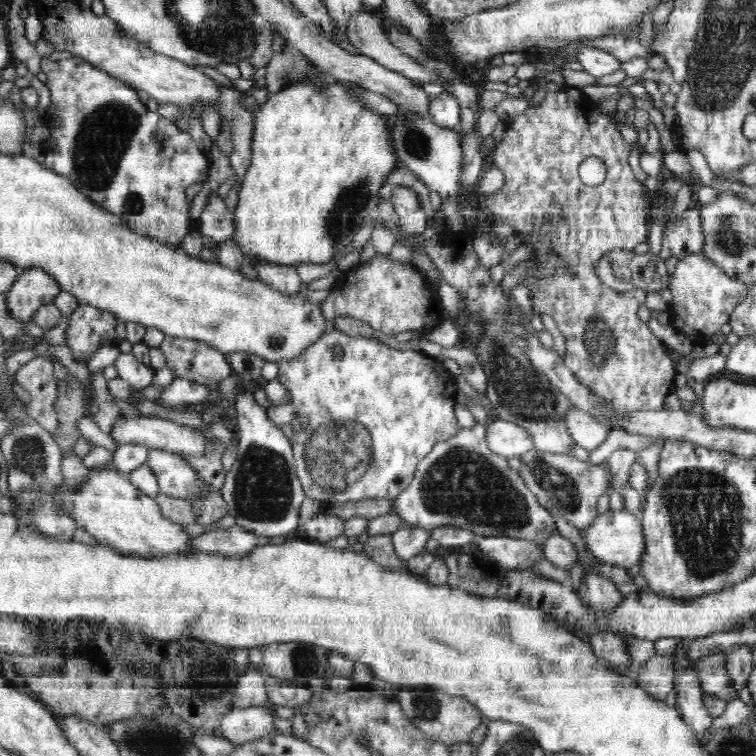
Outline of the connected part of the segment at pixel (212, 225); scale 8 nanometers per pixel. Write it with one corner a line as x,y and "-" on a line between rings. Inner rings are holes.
217,191
211,192
209,195
209,202
206,202
206,206
198,219
200,233
220,244
235,236
234,215
228,210
225,201
219,197

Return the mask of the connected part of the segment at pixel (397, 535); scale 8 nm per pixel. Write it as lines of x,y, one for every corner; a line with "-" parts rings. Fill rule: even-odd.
405,524
391,534
396,556
406,562
409,558
420,554
425,549
427,540
431,537
431,530
416,525

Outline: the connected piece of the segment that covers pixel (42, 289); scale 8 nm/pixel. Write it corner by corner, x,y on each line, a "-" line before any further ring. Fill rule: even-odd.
40,268
22,272
5,295
10,315
28,322
42,306
55,303
61,289
58,282

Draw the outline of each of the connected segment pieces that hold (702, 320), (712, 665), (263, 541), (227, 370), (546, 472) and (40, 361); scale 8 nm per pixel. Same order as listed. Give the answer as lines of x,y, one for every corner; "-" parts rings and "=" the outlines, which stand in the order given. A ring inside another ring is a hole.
704,253
687,255
678,262
674,275
670,276
670,289
674,297
670,306
671,326
691,340
698,336
714,339
748,292
744,283
729,278
=
720,651
700,658
697,674
703,692
713,694
728,704
739,698
739,690
732,686
732,681
728,677
726,654
727,651
=
235,524
228,529
210,529
197,537
190,536
190,541
198,551
208,554
217,552
228,558
244,558
254,548
266,546
269,537
254,534
=
166,336
159,347
162,349
162,353
164,353
167,368
172,370
177,378
201,384
209,389
214,389
215,384
222,382
224,379
234,374
233,369
227,361
227,356
223,352
199,340
=
536,448
528,450
519,459
519,475
538,502
554,518
564,518
579,529
586,529
597,518
599,512
596,503
610,489
611,484
611,474
606,463
592,465
572,455
554,454
=
37,353
36,357
18,370
16,382
26,389
27,401
23,408
29,417
55,436
58,424
54,410
57,379
53,367
48,357

